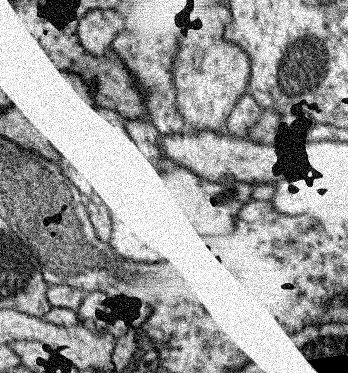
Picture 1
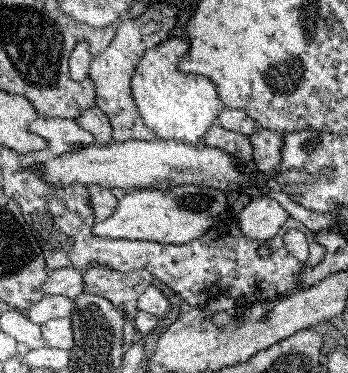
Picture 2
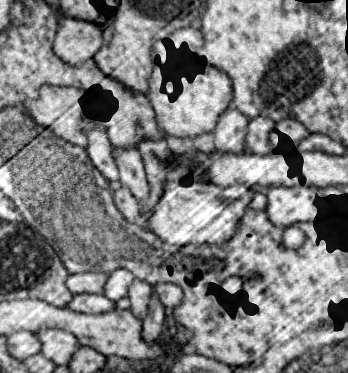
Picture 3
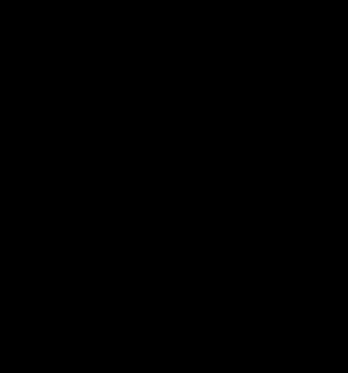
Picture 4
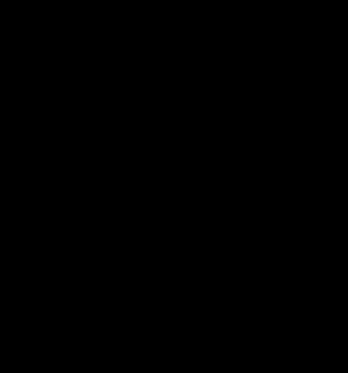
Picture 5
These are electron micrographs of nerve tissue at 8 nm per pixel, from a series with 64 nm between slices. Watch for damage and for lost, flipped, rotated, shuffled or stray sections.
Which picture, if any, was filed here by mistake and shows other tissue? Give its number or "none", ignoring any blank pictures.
none

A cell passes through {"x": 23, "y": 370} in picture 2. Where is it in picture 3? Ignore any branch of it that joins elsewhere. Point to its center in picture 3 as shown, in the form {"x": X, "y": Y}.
{"x": 41, "y": 366}

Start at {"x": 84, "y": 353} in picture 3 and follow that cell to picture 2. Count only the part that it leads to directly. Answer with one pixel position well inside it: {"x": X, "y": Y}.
{"x": 44, "y": 358}

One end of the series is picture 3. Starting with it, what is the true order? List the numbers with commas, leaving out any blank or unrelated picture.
3, 1, 2

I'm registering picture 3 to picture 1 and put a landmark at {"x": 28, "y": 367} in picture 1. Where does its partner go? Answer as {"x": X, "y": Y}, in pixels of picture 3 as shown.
{"x": 43, "y": 356}

